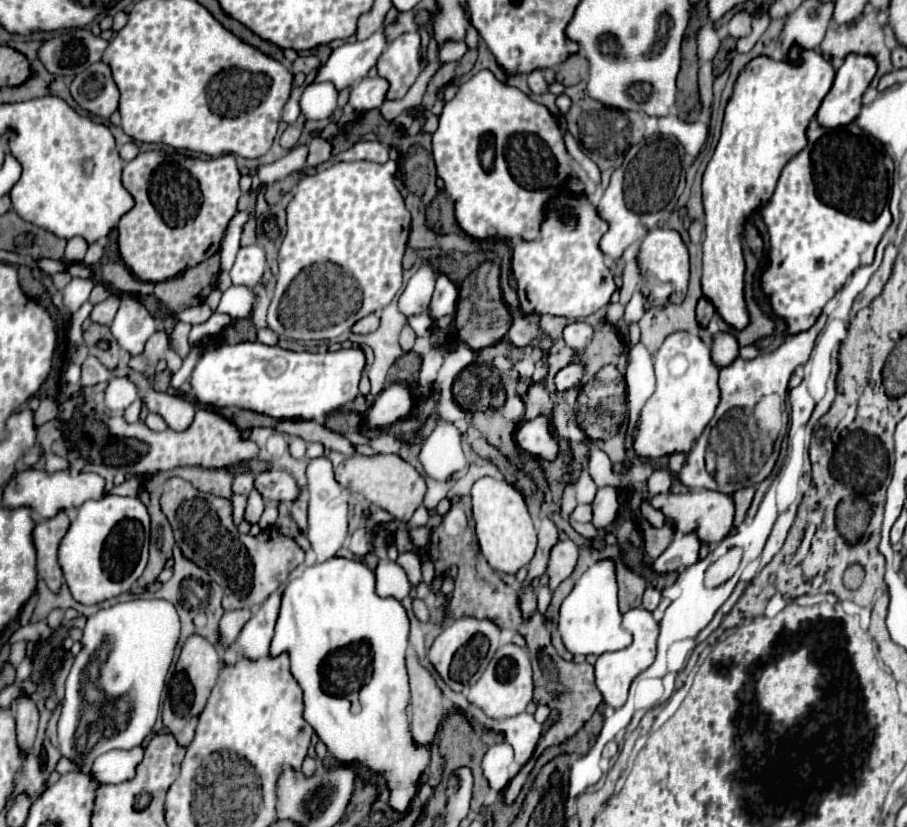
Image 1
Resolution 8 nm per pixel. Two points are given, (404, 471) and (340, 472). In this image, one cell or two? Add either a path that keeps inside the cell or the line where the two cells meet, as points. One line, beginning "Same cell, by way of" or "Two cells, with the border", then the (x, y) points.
Same cell, by way of (372, 467)

